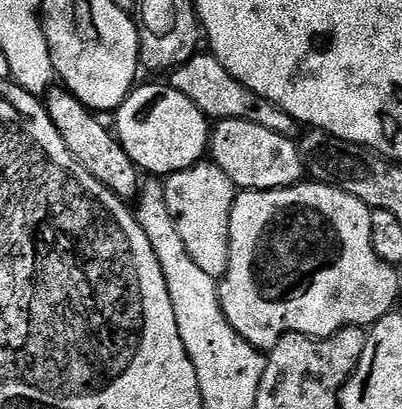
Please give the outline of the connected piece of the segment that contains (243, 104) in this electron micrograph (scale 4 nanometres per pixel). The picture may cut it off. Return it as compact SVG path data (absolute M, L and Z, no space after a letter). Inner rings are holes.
M199 51L188 59L181 67L172 69L169 74L169 83L177 91L185 95L185 99L193 99L197 107L212 122L228 121L229 119L245 119L249 123L257 123L261 127L269 127L269 131L277 131L281 135L295 139L300 136L301 126L277 103L269 103L257 91L249 91L245 83L233 79L225 67L210 52Z

